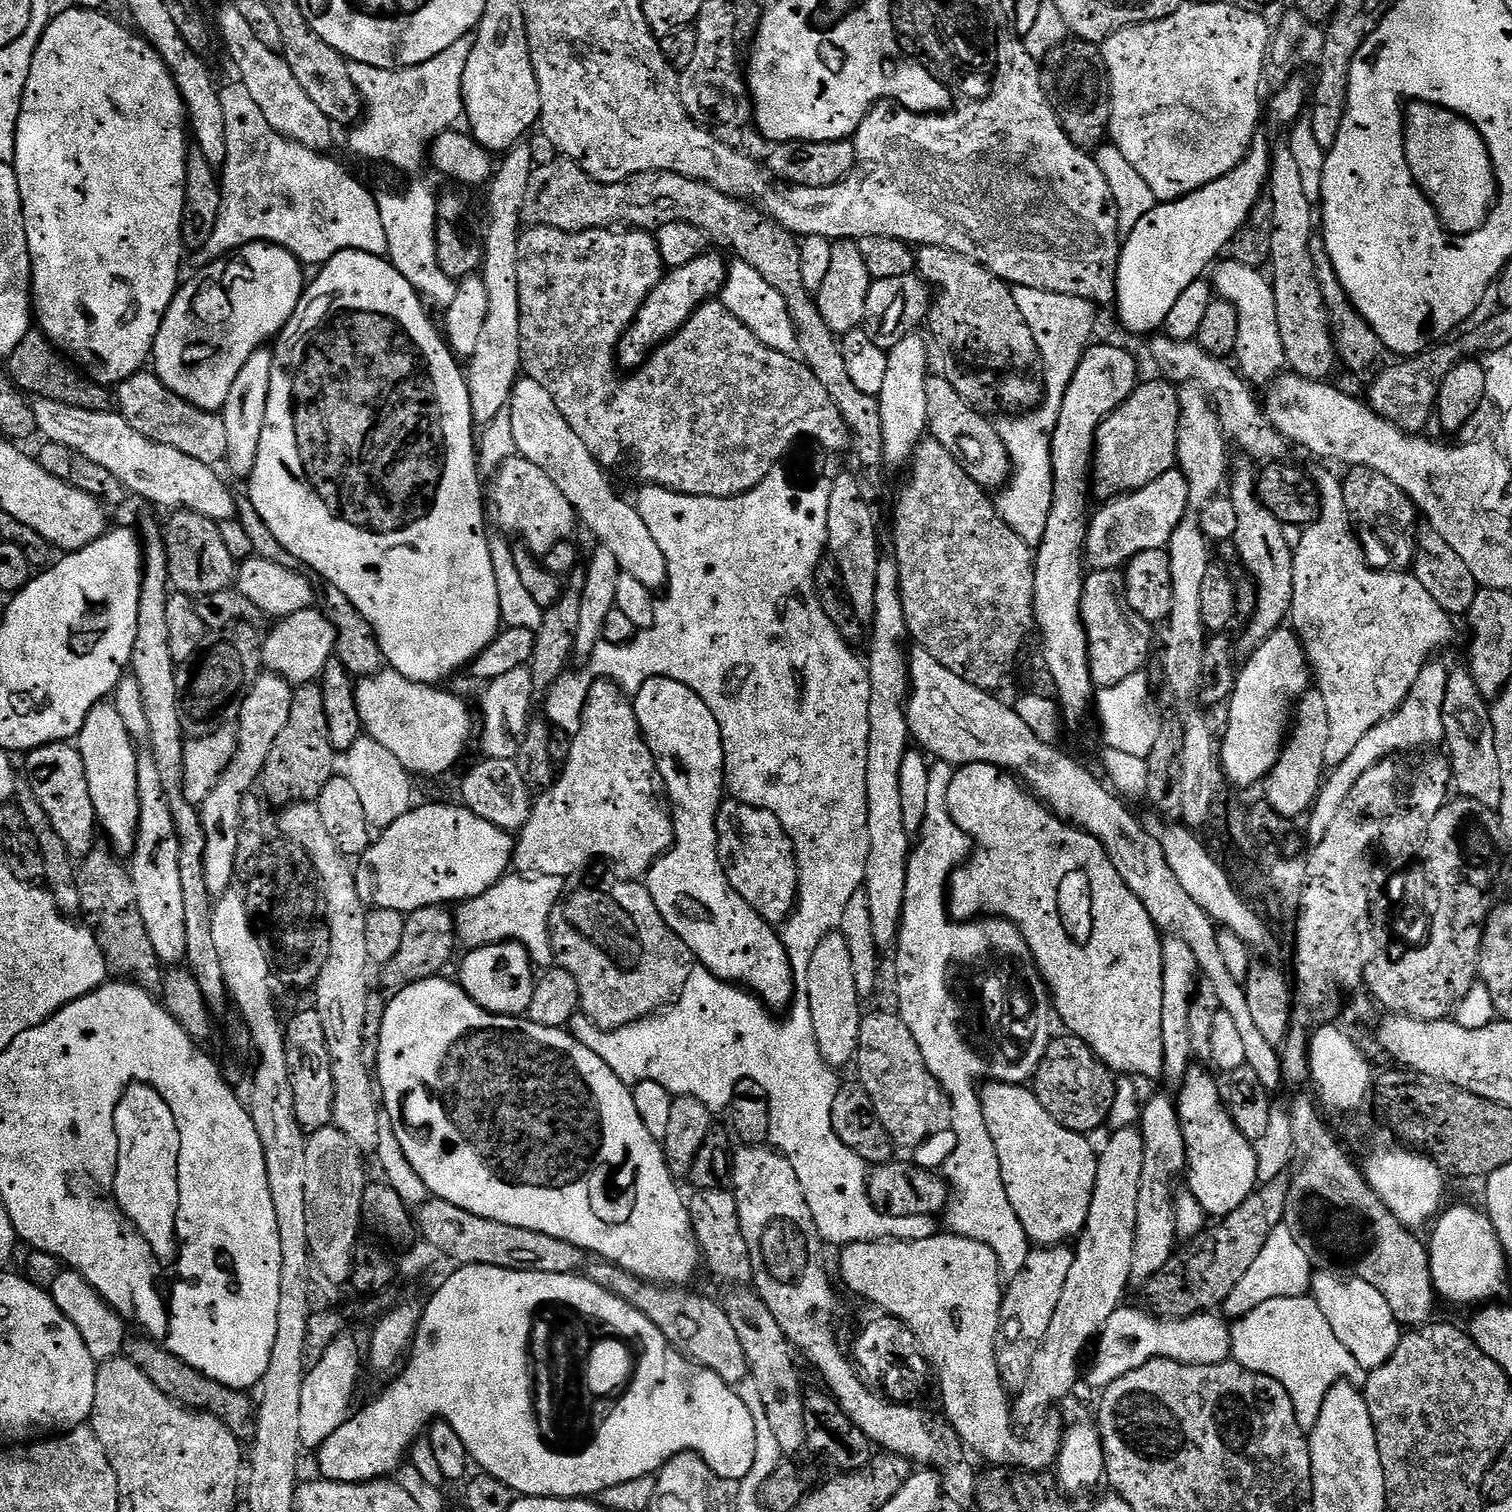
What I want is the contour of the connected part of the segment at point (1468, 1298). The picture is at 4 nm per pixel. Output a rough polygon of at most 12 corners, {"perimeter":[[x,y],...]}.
{"perimeter":[[1487,1211],[1439,1213],[1426,1244],[1437,1297],[1502,1295],[1510,1262]]}

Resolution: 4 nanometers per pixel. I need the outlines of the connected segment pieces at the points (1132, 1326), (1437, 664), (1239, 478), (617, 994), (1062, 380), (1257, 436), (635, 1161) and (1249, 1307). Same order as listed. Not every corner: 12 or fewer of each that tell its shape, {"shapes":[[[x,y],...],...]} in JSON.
{"shapes":[[[1121,1306],[1094,1344],[1097,1390],[1151,1360],[1223,1364],[1219,1315],[1165,1320]],[[1433,658],[1410,694],[1327,773],[1307,817],[1322,842],[1354,782],[1378,762],[1444,739],[1449,665]],[[1257,461],[1230,464],[1234,552],[1256,586],[1251,654],[1289,619],[1293,541],[1260,500]],[[643,883],[569,887],[552,955],[612,1032],[675,1004],[694,967]],[[1013,287],[1040,347],[1041,408],[995,421],[1012,474],[994,503],[1035,550],[1052,435],[1093,339],[1086,298]],[[1156,334],[1148,352],[1169,382],[1212,397],[1227,439],[1252,458],[1287,457],[1253,385],[1196,340]],[[388,1000],[383,1111],[435,1199],[653,1284],[702,1257],[571,1031]],[[1275,1228],[1224,1300],[1240,1319],[1272,1298],[1309,1293],[1314,1267]]]}

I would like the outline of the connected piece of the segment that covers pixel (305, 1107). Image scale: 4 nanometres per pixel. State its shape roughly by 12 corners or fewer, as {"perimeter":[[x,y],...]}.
{"perimeter":[[315,1007],[286,1024],[298,1122],[334,1114],[334,1070]]}

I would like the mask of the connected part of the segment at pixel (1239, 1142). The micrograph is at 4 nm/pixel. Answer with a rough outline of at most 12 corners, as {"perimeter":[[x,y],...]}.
{"perimeter":[[1199,1066],[1178,1095],[1187,1191],[1212,1218],[1258,1188],[1256,1146]]}

